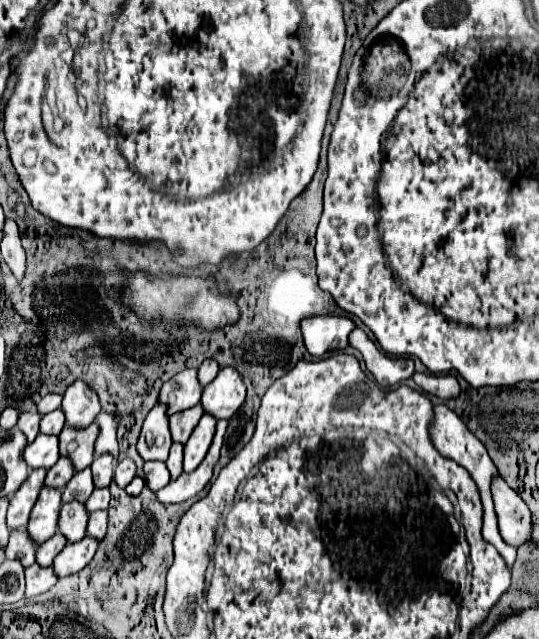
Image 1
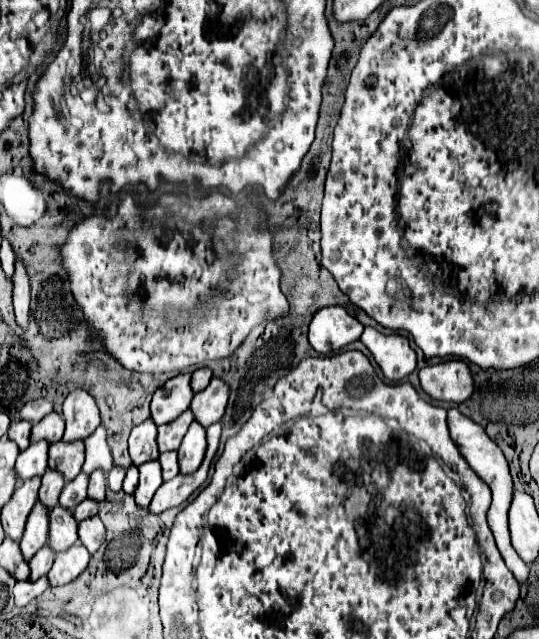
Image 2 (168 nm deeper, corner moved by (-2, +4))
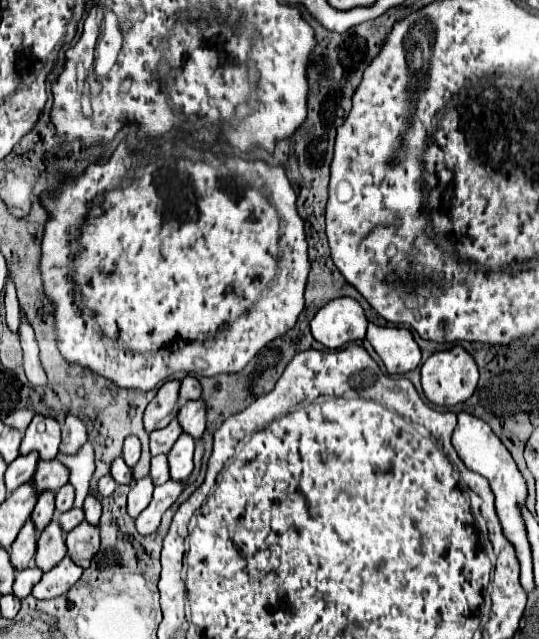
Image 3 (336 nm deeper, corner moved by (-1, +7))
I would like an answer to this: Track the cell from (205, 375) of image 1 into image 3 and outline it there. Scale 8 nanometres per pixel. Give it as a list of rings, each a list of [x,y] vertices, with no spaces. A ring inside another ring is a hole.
[[[185,376],[181,382],[181,392],[179,392],[179,404],[187,400],[199,400],[201,398],[201,382],[195,376]]]

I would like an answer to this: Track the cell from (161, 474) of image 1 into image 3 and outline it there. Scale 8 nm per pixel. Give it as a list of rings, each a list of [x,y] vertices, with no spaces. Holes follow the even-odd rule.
[[[149,476],[139,478],[129,492],[129,502],[127,502],[127,510],[133,518],[137,518],[145,506],[151,502],[151,494],[153,494],[153,480]]]

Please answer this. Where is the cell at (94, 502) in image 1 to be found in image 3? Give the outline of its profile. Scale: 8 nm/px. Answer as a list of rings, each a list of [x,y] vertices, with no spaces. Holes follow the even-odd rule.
[[[71,508],[59,516],[59,524],[65,532],[71,532],[75,526],[79,526],[85,520],[85,514],[81,508]]]

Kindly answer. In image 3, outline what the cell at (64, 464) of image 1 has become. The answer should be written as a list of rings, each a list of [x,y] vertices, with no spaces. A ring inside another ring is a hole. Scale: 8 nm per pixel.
[[[43,490],[39,494],[37,506],[35,506],[33,514],[31,514],[31,520],[33,520],[35,528],[37,528],[37,534],[51,522],[53,512],[55,512],[55,494],[53,494],[53,490]]]

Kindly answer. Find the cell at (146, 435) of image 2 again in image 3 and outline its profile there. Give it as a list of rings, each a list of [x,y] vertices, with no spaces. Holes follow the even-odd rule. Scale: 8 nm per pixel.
[[[131,434],[131,436],[125,438],[123,458],[125,458],[125,462],[127,462],[129,466],[135,466],[137,460],[139,460],[139,456],[141,456],[141,442],[139,442],[139,438],[137,438],[135,434]]]

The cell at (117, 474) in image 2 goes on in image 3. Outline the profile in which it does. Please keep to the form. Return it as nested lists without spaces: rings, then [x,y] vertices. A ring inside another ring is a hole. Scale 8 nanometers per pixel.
[[[107,474],[107,476],[103,476],[103,478],[99,480],[97,488],[99,488],[99,494],[101,494],[101,496],[111,496],[111,494],[115,492],[115,488],[117,488],[117,482],[111,478],[111,474]]]

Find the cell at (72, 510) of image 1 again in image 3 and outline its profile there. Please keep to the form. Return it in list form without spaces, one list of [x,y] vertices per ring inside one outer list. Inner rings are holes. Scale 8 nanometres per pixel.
[[[57,520],[49,522],[47,530],[41,532],[39,540],[37,540],[37,556],[35,562],[41,570],[51,570],[55,564],[61,562],[61,558],[67,554],[65,548],[65,532],[59,526]]]

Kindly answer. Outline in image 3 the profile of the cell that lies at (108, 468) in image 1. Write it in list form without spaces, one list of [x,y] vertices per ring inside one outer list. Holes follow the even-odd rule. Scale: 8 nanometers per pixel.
[[[89,494],[89,496],[85,498],[83,510],[85,510],[85,520],[87,520],[89,524],[99,524],[103,506],[101,506],[101,500],[99,500],[95,494]]]

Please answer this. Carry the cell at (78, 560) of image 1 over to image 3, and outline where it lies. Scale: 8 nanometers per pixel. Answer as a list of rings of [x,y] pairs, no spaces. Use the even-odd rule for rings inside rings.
[[[67,554],[55,568],[51,568],[47,574],[43,574],[39,584],[33,588],[33,596],[39,600],[61,596],[81,578],[81,572],[83,572],[83,568],[77,566],[75,562],[71,562],[71,556]]]

